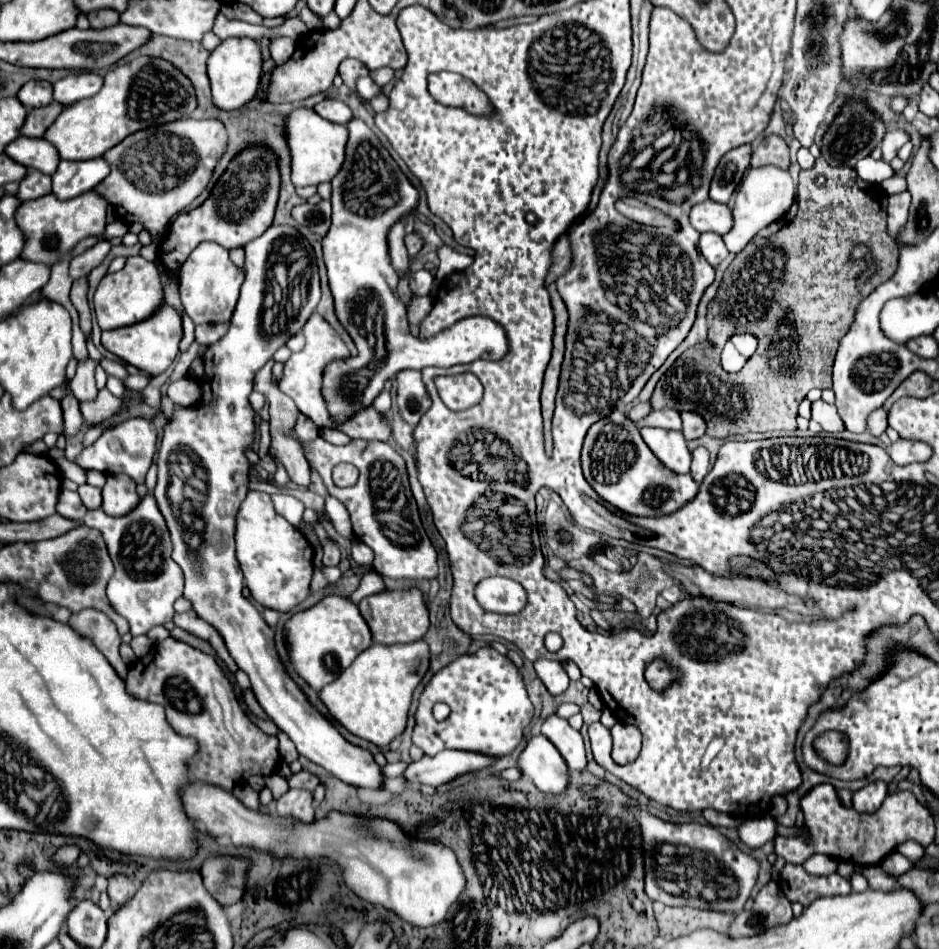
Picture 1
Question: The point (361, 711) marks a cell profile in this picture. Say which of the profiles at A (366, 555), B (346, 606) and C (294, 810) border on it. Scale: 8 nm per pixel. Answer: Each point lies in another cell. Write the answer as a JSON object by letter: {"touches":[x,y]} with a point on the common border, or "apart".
{"A":"apart","B":{"touches":[346,667]},"C":"apart"}

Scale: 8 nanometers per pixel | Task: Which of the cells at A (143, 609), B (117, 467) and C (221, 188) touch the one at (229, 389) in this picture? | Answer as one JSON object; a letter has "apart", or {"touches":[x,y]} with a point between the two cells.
{"A":{"touches":[171,543]},"B":{"touches":[156,451]},"C":{"touches":[257,236]}}

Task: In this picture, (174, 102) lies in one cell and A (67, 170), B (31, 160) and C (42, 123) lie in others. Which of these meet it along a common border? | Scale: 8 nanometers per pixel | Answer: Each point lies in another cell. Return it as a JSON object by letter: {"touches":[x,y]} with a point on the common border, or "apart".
{"A":{"touches":[81,159]},"B":{"touches":[54,146]},"C":{"touches":[53,122]}}

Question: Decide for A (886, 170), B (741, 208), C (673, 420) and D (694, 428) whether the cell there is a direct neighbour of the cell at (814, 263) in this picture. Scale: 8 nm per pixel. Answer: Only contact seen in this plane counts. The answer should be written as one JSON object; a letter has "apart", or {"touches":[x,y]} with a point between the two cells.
{"A":{"touches":[863,180]},"B":{"touches":[747,244]},"C":{"touches":[667,407]},"D":{"touches":[699,415]}}

